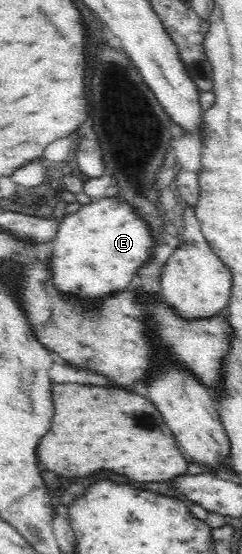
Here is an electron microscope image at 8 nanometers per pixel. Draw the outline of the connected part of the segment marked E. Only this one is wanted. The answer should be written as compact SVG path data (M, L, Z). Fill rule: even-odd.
M100 198L89 205L82 205L80 211L74 215L66 215L55 233L52 243L52 273L54 273L54 285L58 291L74 295L84 301L96 301L104 299L110 293L126 291L130 279L138 273L138 269L152 257L155 243L147 227L146 219L138 215L132 204L126 200Z

